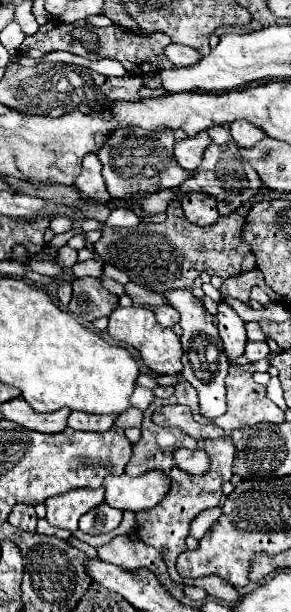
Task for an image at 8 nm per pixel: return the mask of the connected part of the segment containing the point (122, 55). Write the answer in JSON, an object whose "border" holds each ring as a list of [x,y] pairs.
{"border":[[[120,25],[88,29],[98,37],[96,55],[120,61],[132,75],[148,75],[160,71],[162,67],[172,67],[164,55],[164,47],[170,43],[166,33],[136,35]]]}

